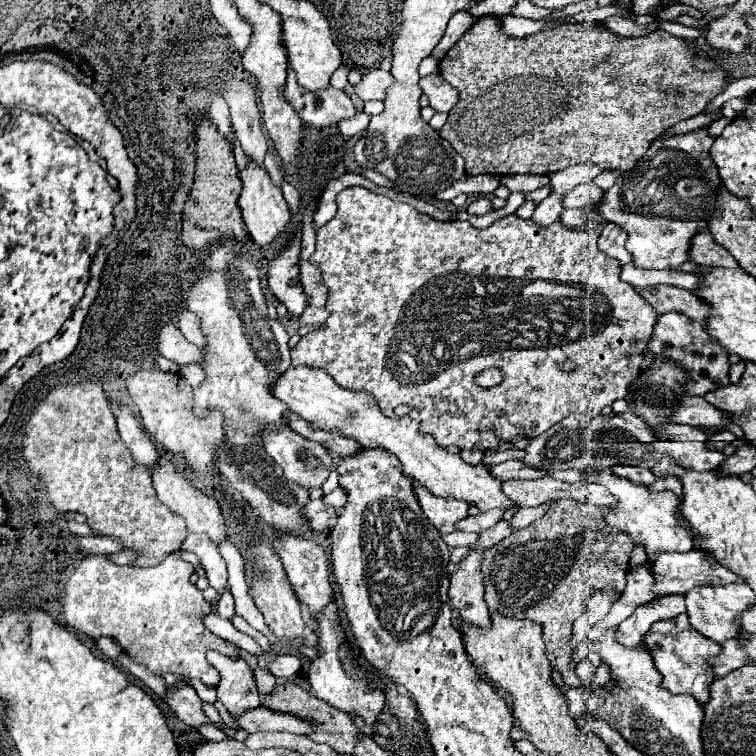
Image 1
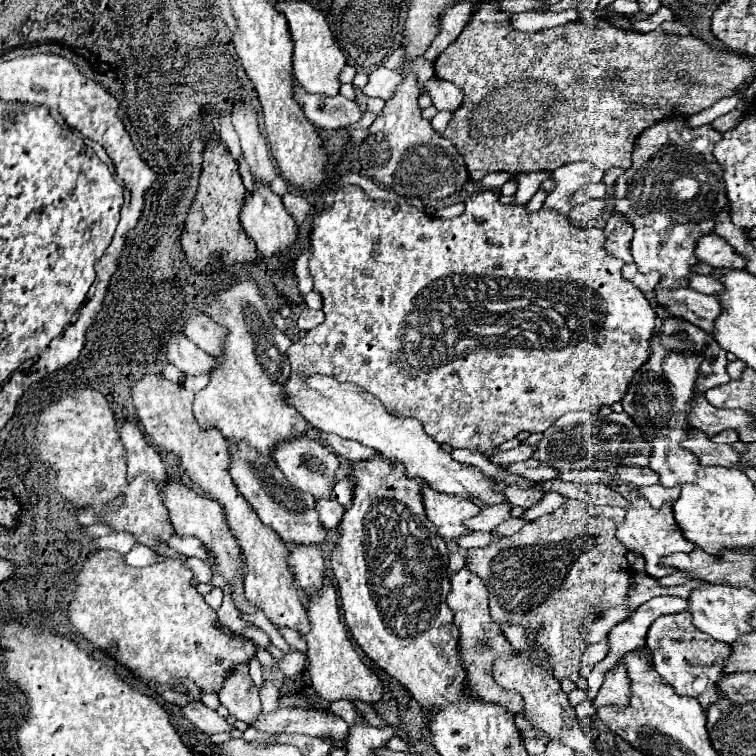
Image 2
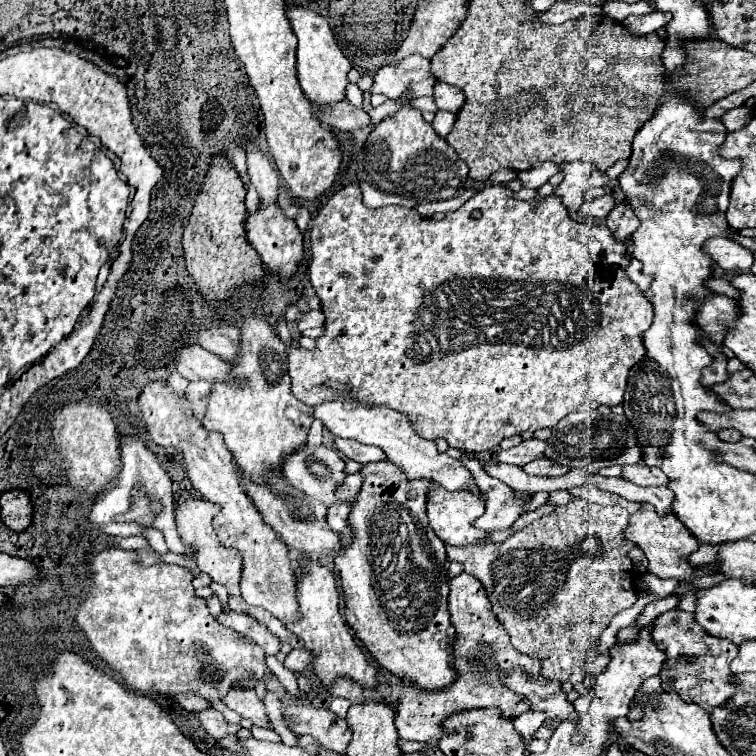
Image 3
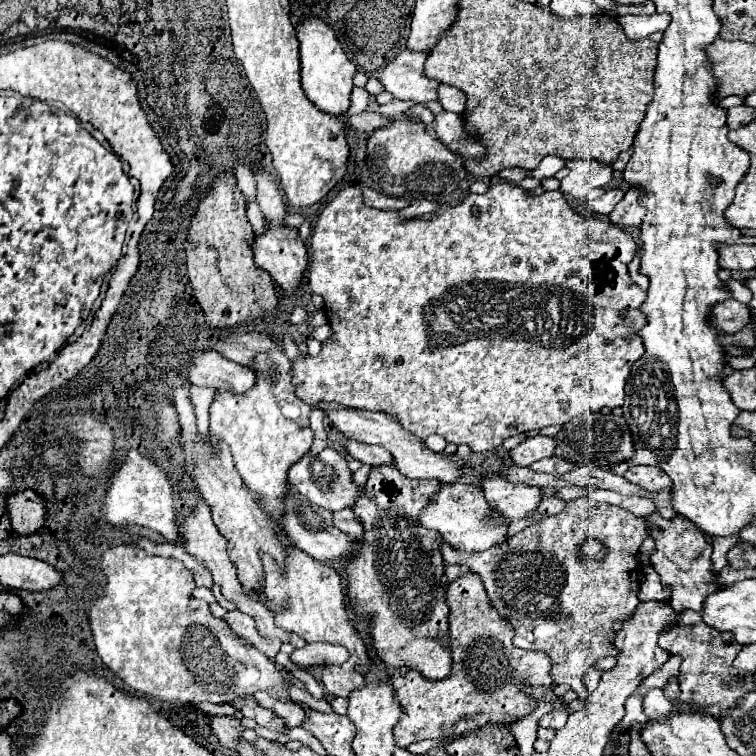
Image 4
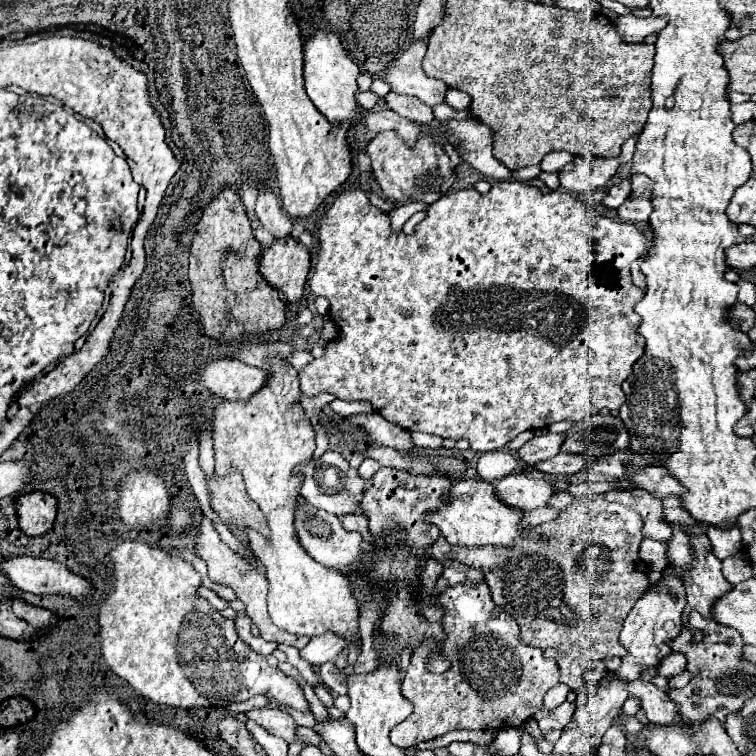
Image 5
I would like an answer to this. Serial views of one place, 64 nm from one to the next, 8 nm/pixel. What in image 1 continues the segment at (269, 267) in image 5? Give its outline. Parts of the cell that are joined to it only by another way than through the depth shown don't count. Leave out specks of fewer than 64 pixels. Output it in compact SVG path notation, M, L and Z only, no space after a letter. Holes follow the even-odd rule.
M248 160L246 168L238 172L238 178L242 180L242 192L238 198L238 206L242 210L242 220L248 228L248 234L258 246L268 246L272 238L278 236L282 228L286 228L286 224L290 222L290 212L282 198L282 190L270 180L270 174L252 160Z

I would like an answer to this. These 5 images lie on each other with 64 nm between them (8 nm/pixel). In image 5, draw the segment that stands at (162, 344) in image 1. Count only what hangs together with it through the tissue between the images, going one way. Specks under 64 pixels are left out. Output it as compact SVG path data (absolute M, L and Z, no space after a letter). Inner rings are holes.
M212 358L210 362L206 362L204 370L200 372L200 384L206 390L210 390L214 396L228 398L228 400L248 400L248 396L252 396L252 392L258 392L262 388L266 378L268 378L268 374L264 370L248 366L248 364L232 360L232 358Z

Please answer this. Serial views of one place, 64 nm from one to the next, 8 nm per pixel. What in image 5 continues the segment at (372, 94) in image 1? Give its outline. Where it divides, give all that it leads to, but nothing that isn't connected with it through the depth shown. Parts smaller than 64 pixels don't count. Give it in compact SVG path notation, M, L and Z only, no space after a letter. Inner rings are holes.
M426 42L408 46L408 50L404 50L402 56L392 62L384 80L396 94L414 96L428 106L436 106L444 102L444 88L448 86L424 74L422 70L424 54L426 54Z

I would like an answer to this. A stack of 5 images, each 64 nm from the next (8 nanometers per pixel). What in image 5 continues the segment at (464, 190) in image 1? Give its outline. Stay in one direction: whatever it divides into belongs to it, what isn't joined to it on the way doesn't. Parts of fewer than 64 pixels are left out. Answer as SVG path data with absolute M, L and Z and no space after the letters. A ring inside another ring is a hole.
M526 166L526 168L518 168L512 172L512 178L514 180L532 180L532 178L538 178L540 174L540 166Z

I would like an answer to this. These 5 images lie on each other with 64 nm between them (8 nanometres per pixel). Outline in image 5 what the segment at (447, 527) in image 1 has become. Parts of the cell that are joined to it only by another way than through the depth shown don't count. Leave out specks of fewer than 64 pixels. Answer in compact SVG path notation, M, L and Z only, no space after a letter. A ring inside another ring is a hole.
M456 480L448 492L448 502L440 506L436 512L426 514L424 522L434 524L444 534L446 542L452 546L466 548L482 548L482 546L508 546L516 536L526 536L528 530L518 528L522 520L522 512L516 508L504 508L496 496L492 496L492 484L484 480Z

